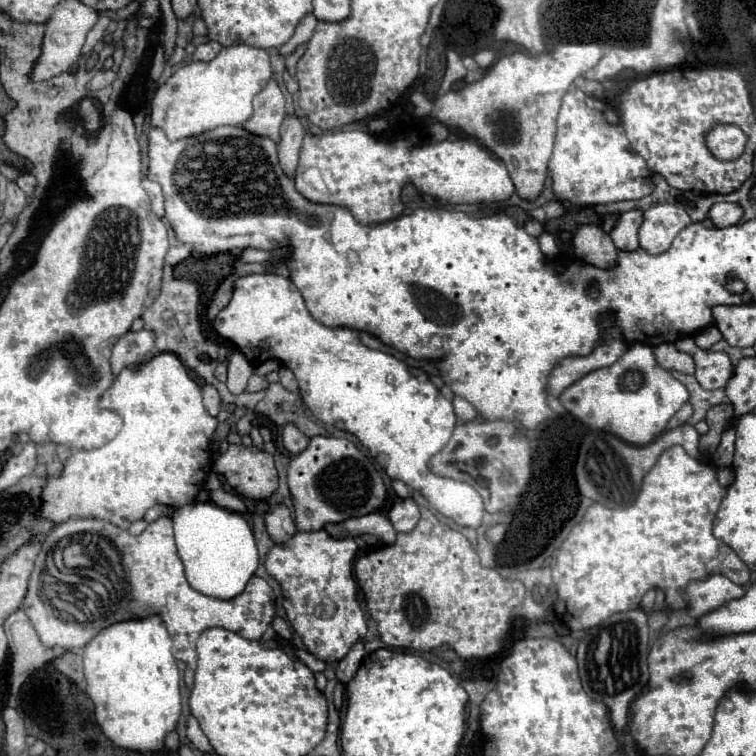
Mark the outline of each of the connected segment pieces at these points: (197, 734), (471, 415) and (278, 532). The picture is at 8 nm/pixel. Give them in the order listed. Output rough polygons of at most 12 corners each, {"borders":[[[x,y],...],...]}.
{"borders":[[[193,715],[185,735],[201,753],[213,753],[211,743]],[[461,397],[453,399],[453,411],[461,421],[473,421],[477,411]],[[285,505],[267,513],[265,525],[275,543],[295,535],[295,523]]]}

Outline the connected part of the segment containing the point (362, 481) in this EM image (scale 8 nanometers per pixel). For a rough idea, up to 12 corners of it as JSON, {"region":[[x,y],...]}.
{"region":[[349,439],[289,463],[297,531],[377,511],[385,485]]}

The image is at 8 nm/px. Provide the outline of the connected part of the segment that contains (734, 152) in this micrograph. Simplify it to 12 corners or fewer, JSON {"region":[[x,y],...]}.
{"region":[[715,125],[705,135],[713,157],[731,161],[745,151],[737,125]]}

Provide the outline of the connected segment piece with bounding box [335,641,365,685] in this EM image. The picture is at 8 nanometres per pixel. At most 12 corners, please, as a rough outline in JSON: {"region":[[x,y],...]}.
{"region":[[363,641],[353,645],[335,671],[343,685],[355,677],[363,661]]}

